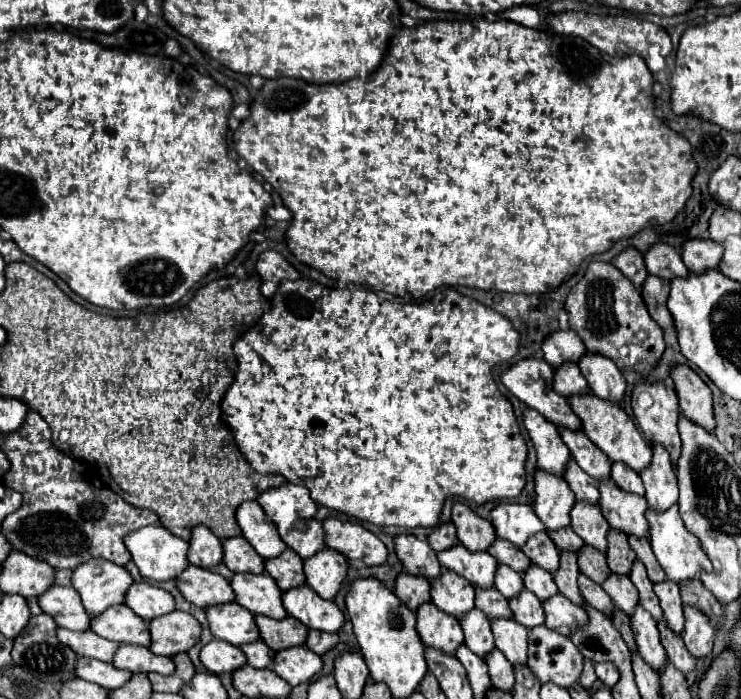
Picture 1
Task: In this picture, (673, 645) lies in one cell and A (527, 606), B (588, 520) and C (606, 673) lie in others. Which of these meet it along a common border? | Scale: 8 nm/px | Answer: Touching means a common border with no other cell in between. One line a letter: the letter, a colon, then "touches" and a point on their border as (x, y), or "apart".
A: apart
B: apart
C: apart

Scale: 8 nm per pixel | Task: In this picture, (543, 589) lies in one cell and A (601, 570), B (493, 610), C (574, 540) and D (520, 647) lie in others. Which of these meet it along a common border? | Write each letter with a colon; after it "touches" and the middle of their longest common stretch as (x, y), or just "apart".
A: apart
B: apart
C: apart
D: apart

